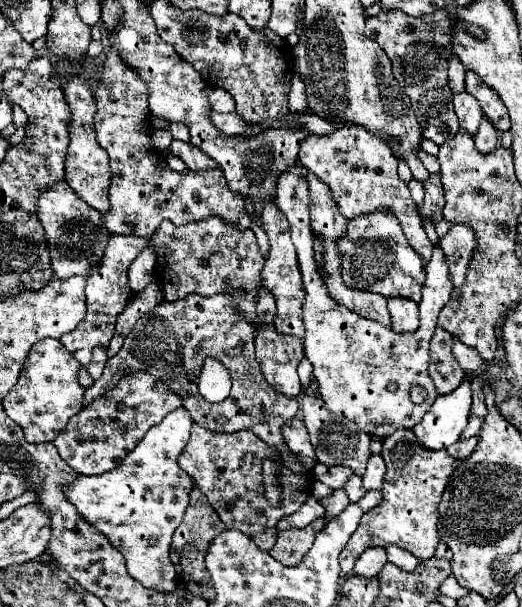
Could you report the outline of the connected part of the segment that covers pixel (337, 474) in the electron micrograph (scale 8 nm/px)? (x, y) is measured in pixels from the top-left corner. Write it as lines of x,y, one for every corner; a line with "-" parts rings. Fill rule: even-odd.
316,464
314,466
314,478
318,482
326,484
332,490
342,488
352,474
354,472
350,468
346,468
346,466
324,466
324,464

